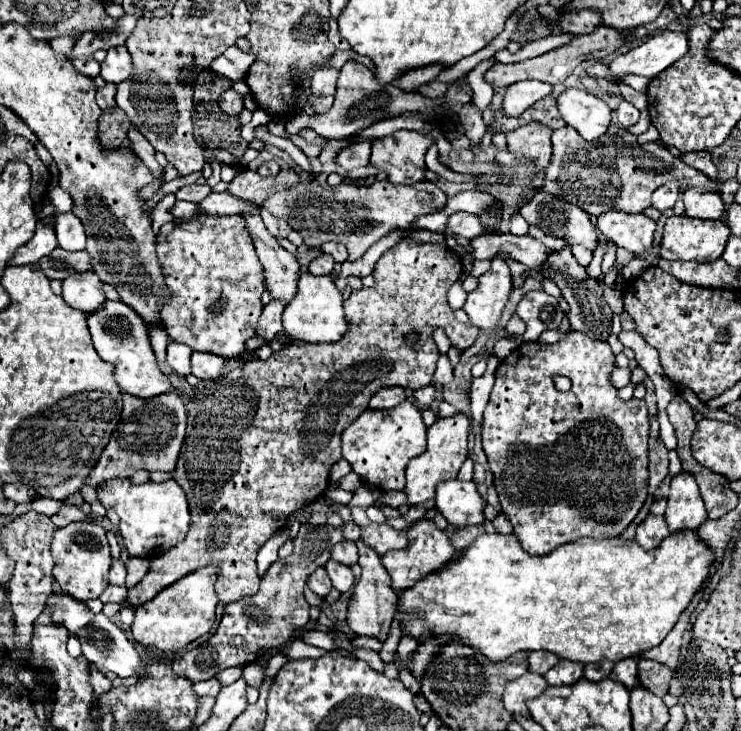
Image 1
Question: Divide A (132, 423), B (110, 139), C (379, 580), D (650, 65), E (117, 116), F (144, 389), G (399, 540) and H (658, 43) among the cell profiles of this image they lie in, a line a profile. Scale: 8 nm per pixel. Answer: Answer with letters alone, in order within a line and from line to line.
A
B E
C
D H
F
G

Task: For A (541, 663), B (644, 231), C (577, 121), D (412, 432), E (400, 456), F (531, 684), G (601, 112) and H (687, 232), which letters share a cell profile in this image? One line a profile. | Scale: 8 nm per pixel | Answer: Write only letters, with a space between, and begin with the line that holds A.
A
B
C G
D E
F
H

